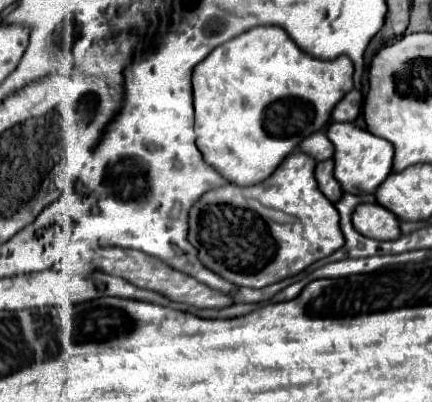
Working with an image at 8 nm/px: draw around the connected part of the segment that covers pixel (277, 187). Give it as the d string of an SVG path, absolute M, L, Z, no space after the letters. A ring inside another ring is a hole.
M292 152L268 180L256 186L242 188L226 184L206 192L190 210L188 232L188 240L198 248L202 264L232 284L264 288L296 276L316 260L336 252L344 244L338 210L324 194L320 194L314 170L316 160L312 156ZM256 200L264 208L280 210L294 220L290 224L278 224L260 216L248 206L248 202Z

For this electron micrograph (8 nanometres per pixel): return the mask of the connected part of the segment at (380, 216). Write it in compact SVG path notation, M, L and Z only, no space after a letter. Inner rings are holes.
M360 204L352 214L356 230L376 240L396 240L400 232L400 220L380 204Z

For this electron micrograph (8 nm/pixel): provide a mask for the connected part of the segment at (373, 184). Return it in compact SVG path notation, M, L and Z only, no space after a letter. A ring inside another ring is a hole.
M332 122L328 126L328 138L334 144L334 176L340 182L344 192L350 194L358 194L358 190L362 194L374 194L378 190L378 186L390 176L392 172L392 164L394 164L394 146L384 140L378 138L374 134L370 134L368 130L360 130L354 124L340 124L340 122Z

